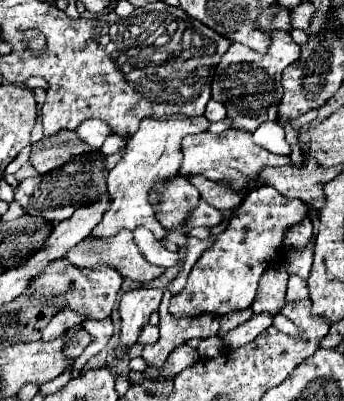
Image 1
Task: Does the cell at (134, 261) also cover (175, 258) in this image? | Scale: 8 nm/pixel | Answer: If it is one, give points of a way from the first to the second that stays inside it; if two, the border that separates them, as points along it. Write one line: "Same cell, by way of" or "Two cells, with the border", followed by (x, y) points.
Two cells, with the border (133, 232), (135, 241), (137, 242), (137, 245), (139, 246), (141, 253), (145, 255), (145, 259), (147, 259), (149, 263), (162, 267), (166, 270)

